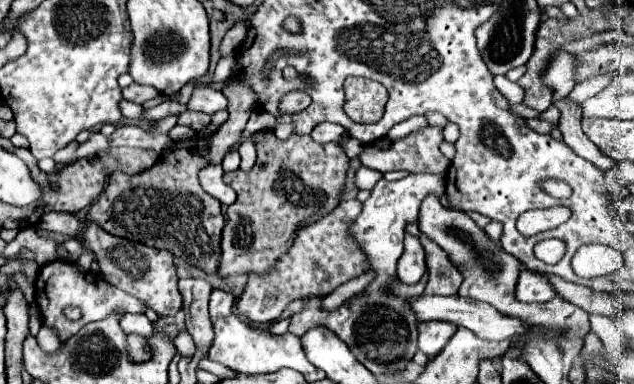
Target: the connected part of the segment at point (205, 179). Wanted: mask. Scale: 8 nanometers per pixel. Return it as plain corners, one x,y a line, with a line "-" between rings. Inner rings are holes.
208,165
198,173
198,179
208,195
218,199
222,205
232,205
236,201
236,193
222,181
222,175
224,171
220,165

